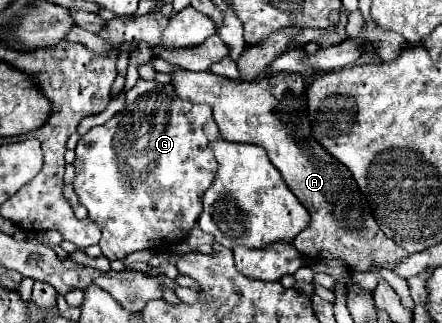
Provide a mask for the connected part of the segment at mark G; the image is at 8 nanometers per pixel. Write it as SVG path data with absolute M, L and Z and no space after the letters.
M139 78L125 94L125 108L109 122L91 128L81 136L75 148L75 194L89 210L89 218L101 226L101 250L109 260L123 258L137 250L167 250L183 242L199 220L203 210L201 196L215 178L217 160L209 148L211 140L219 138L211 108L193 104L175 94L171 84Z

